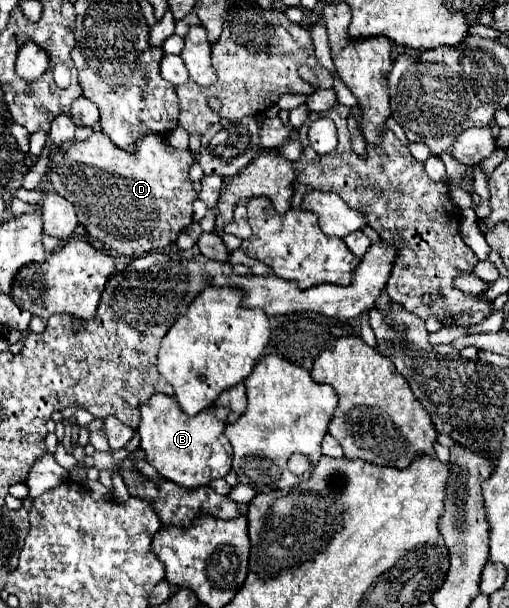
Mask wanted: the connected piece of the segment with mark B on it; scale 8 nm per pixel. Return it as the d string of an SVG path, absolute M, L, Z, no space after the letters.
M152 395L140 409L140 449L146 453L146 461L168 481L186 487L198 489L208 485L214 479L224 479L232 467L232 447L224 437L226 417L230 409L208 407L194 417L182 413L174 397Z

